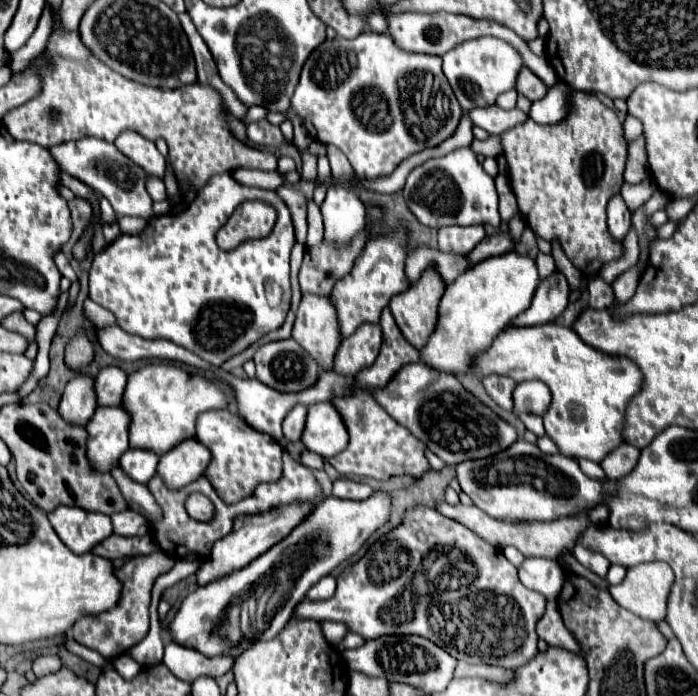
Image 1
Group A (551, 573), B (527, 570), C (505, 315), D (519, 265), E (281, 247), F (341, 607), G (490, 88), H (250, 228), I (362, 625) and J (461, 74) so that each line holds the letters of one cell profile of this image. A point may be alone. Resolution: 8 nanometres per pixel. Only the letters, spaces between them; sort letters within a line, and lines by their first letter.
A B
C D
E
F I
G J
H

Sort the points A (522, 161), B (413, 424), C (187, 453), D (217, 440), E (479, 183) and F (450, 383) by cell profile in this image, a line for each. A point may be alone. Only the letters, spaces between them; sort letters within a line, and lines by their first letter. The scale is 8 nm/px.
A
B F
C
D
E

